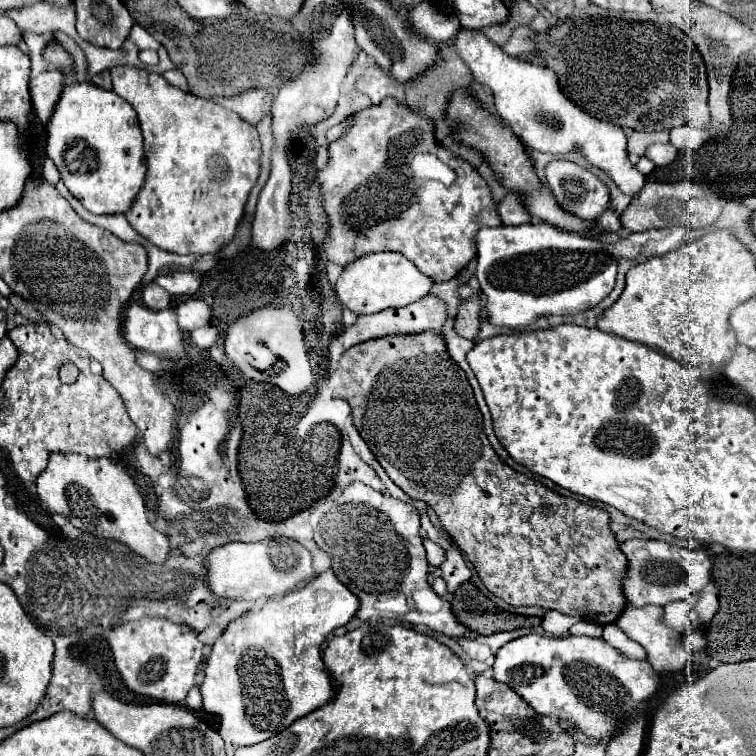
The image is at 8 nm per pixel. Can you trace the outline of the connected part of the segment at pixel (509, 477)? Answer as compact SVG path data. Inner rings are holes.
M422 332L418 336L386 336L386 338L356 344L356 346L348 348L342 354L336 372L330 376L328 386L334 390L336 398L342 398L342 400L346 400L350 404L350 408L354 412L356 430L360 432L362 440L368 444L368 448L372 450L372 454L380 462L380 466L386 470L390 480L394 484L398 484L412 500L422 500L432 508L440 504L440 514L436 514L436 516L438 516L442 528L450 534L450 538L456 542L456 546L468 556L468 560L474 564L480 580L484 582L484 586L494 596L502 598L504 602L508 602L512 606L540 606L540 608L558 610L558 612L570 614L570 616L582 616L582 618L586 618L590 622L596 622L596 624L612 624L622 614L622 610L628 604L626 596L624 596L624 588L622 588L622 578L626 574L628 562L626 562L626 556L622 554L622 550L618 548L618 542L616 542L612 530L608 530L608 522L610 522L608 512L598 508L598 506L584 504L584 502L576 500L576 498L562 496L562 494L546 488L544 484L536 484L536 480L512 470L508 464L504 464L496 456L494 448L490 446L490 442L488 442L488 438L484 434L482 414L478 410L478 404L474 400L472 388L470 388L470 384L466 380L466 374L448 356L448 352L444 348L444 340L442 340L440 334Z

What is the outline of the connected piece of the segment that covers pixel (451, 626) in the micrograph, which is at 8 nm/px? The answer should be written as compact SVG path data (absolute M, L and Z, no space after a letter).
M444 598L444 606L436 614L420 614L420 616L410 614L410 622L412 624L422 622L424 626L432 628L434 632L440 632L440 634L446 634L446 636L452 636L452 638L460 638L460 636L470 634L468 628L464 628L464 624L460 624L452 616L452 608L450 608L450 602L446 598Z

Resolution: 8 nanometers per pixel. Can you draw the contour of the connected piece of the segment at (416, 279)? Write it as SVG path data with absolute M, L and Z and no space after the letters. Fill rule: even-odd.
M372 252L356 258L356 262L346 264L334 290L344 308L356 314L374 314L386 308L406 306L422 296L434 286L434 280L428 280L408 258L398 252Z

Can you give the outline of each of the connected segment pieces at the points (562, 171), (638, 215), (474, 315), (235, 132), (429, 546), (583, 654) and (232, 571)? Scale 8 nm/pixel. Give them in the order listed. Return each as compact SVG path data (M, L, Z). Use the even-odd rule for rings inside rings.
M552 160L546 164L544 174L562 210L578 216L580 220L596 220L604 210L608 210L610 194L608 194L606 184L600 178L596 178L590 170L586 170L584 166L578 166L570 160Z
M646 182L642 192L630 202L626 212L620 216L620 222L630 232L648 232L652 228L672 228L672 226L686 226L688 230L700 230L712 226L720 212L724 200L710 192L706 186L696 182Z
M472 296L472 298L464 298L458 306L458 314L454 318L454 328L456 334L472 340L478 334L478 326L480 326L480 298Z
M116 66L110 70L110 74L114 92L138 112L144 138L146 178L144 188L140 188L140 196L136 196L136 204L132 204L132 208L124 214L130 226L166 252L200 256L218 252L232 240L236 224L244 214L248 194L258 180L260 140L256 128L212 100L174 88L160 74L152 74L136 66Z
M426 538L424 540L424 548L426 548L426 554L428 554L428 564L440 566L446 560L446 550L440 544L436 544L436 542Z
M528 634L504 644L496 652L496 660L492 668L494 668L494 680L508 684L532 708L536 708L538 714L552 716L556 720L568 720L572 726L580 728L588 736L604 742L624 726L624 720L636 706L640 706L648 696L656 692L660 682L658 674L652 672L648 660L640 660L640 662L626 660L612 646L604 644L602 638L588 638L588 636L552 638L552 636Z
M280 538L280 542L262 540L256 544L246 544L246 542L224 544L220 548L214 548L206 556L204 566L206 566L208 588L220 598L238 602L258 600L258 598L278 598L314 578L310 552L290 538Z

